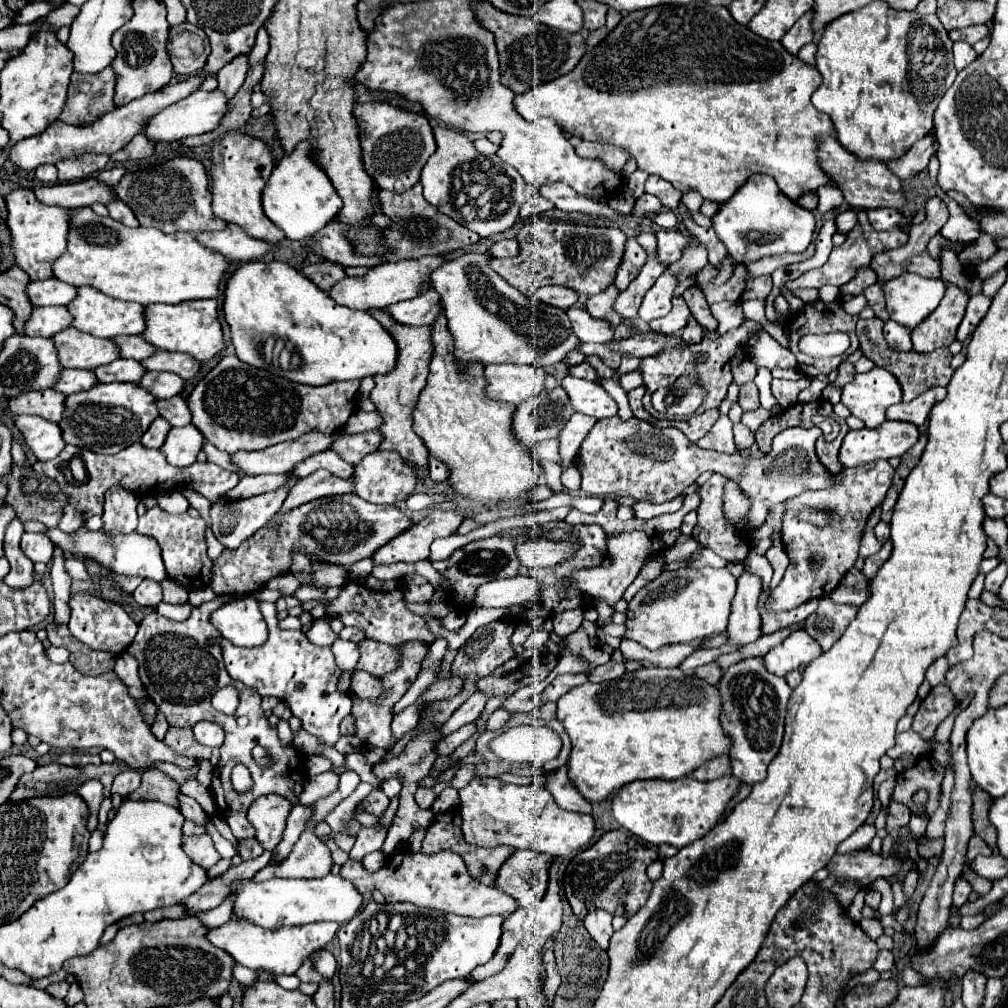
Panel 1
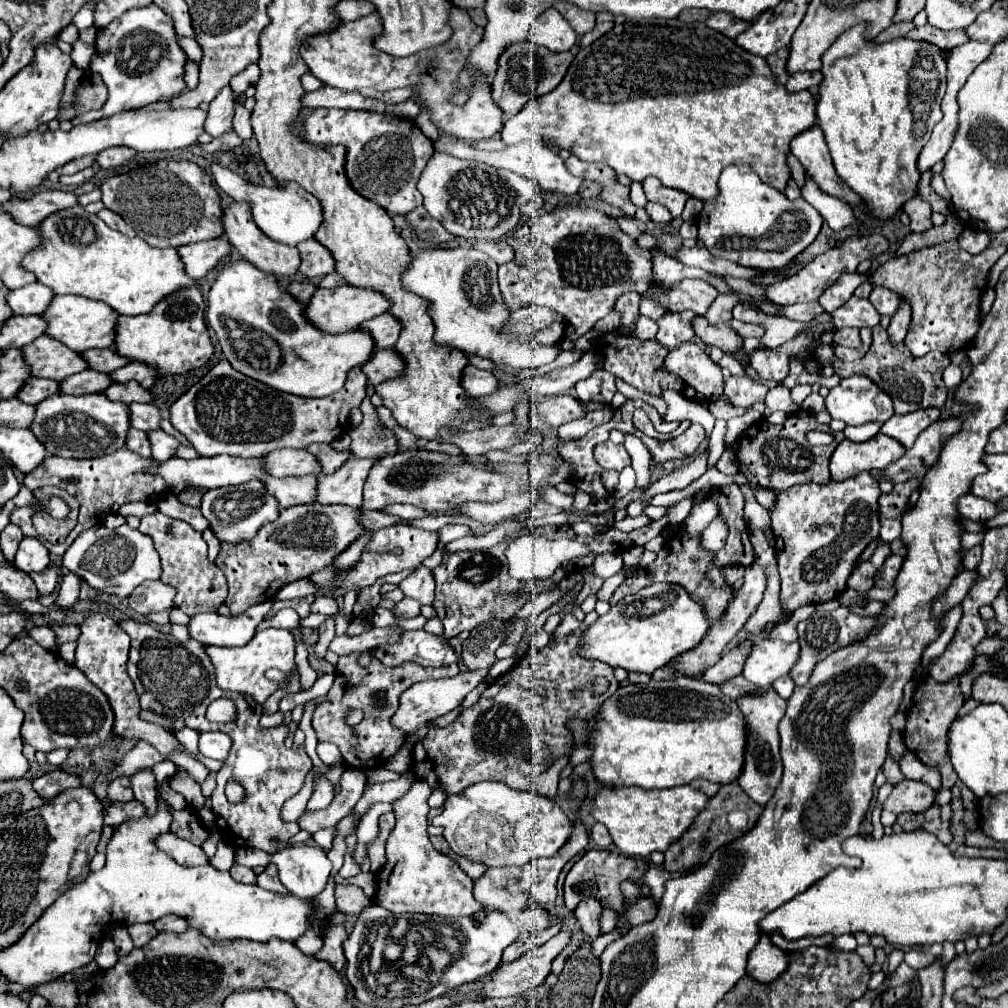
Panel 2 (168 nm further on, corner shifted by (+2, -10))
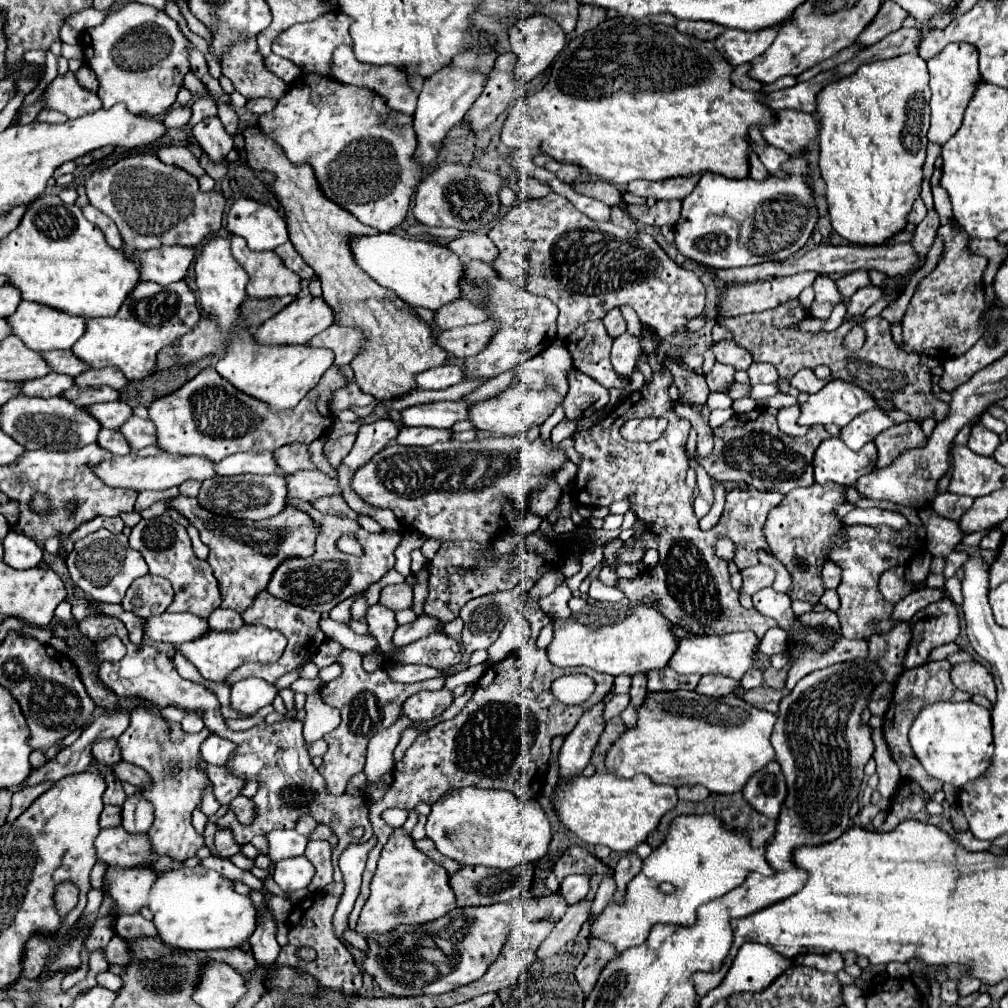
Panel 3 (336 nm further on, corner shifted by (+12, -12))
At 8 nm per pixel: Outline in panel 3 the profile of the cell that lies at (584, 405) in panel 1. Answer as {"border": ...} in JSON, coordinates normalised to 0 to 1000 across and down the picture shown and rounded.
{"border":[[[504,383],[494,395],[486,395],[482,399],[474,399],[468,403],[466,419],[472,423],[472,427],[498,431],[498,433],[522,431],[526,425],[536,423],[550,408],[550,405],[559,399],[559,395],[547,383],[540,387],[526,387],[520,383],[512,383],[512,385],[516,387],[506,389],[506,383]]]}

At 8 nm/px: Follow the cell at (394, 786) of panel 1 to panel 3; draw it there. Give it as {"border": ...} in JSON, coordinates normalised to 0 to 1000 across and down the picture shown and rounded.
{"border":[[[488,897],[484,901],[450,901],[442,909],[417,919],[397,917],[381,927],[369,925],[363,931],[365,940],[361,944],[359,962],[369,968],[369,972],[377,978],[381,986],[387,988],[419,988],[419,986],[446,984],[448,980],[456,980],[480,968],[484,958],[494,950],[504,929],[502,911],[504,911],[504,897]]]}

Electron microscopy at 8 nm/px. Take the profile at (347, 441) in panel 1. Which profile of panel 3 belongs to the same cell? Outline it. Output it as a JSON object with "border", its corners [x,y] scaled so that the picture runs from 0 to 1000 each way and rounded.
{"border":[[[286,440],[272,448],[274,460],[278,460],[278,468],[296,468],[296,466],[313,466],[313,460],[308,456],[308,448],[304,440]]]}

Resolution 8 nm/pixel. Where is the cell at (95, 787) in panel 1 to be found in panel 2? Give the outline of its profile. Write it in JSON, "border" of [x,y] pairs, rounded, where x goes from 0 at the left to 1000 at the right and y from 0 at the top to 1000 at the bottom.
{"border":[[[137,736],[125,750],[123,754],[113,762],[113,766],[109,768],[109,774],[113,774],[113,770],[125,768],[125,770],[133,770],[139,764],[151,762],[157,754],[161,754],[161,750],[157,748],[157,744],[153,740],[149,740],[147,736]]]}

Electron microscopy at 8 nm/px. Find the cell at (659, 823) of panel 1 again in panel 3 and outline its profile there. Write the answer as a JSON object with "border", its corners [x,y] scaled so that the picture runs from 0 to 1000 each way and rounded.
{"border":[[[605,766],[589,768],[585,772],[573,770],[560,776],[550,804],[558,817],[583,837],[599,837],[607,845],[625,847],[633,837],[651,823],[657,810],[671,802],[673,788],[669,780],[647,778],[641,770],[629,770],[627,774],[615,774]]]}

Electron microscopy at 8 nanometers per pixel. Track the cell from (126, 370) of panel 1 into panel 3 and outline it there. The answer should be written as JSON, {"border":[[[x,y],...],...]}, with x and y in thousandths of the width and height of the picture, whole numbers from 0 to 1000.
{"border":[[[48,371],[44,375],[36,375],[36,377],[28,377],[24,379],[22,391],[26,393],[42,393],[42,395],[50,395],[50,393],[60,393],[62,389],[65,389],[67,385],[71,385],[75,379],[71,373],[65,371]]]}

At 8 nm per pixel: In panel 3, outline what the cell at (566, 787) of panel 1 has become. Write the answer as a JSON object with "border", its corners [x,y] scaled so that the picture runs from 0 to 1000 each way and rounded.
{"border":[[[611,688],[599,702],[599,718],[603,718],[607,712],[615,710],[615,706],[625,698],[625,688]]]}

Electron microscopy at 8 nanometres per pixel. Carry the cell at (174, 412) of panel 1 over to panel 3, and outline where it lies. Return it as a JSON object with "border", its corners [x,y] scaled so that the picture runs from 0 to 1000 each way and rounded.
{"border":[[[121,397],[107,401],[91,401],[87,403],[87,407],[91,409],[91,413],[95,413],[95,417],[99,417],[103,425],[111,427],[117,427],[131,413],[131,405]]]}

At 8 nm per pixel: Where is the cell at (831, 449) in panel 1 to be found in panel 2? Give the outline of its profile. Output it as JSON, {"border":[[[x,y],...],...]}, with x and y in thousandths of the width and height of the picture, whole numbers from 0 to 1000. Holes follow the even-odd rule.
{"border":[[[788,409],[782,413],[778,421],[764,421],[760,417],[748,419],[738,431],[732,435],[732,458],[742,464],[742,468],[750,474],[750,478],[758,484],[768,484],[772,488],[796,480],[796,478],[810,478],[817,480],[823,476],[821,470],[821,458],[827,448],[827,444],[837,437],[835,429],[827,431],[827,438],[823,442],[804,442],[798,438],[798,421],[800,421],[800,409]],[[800,464],[800,466],[798,466]]]}

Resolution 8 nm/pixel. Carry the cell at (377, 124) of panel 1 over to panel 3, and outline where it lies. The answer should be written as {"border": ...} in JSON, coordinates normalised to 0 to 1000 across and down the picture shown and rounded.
{"border":[[[298,75],[286,85],[276,105],[256,117],[256,123],[262,133],[280,145],[288,161],[308,163],[315,175],[317,188],[329,200],[349,210],[359,222],[375,226],[377,230],[387,230],[403,216],[411,187],[421,175],[421,167],[411,159],[415,139],[409,127],[409,115],[391,111],[373,91],[349,87],[333,79],[317,79],[317,75]]]}

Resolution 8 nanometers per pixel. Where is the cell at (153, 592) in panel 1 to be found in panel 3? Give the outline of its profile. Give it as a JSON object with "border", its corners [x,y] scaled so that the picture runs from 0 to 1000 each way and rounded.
{"border":[[[147,569],[131,577],[131,581],[123,591],[121,603],[133,607],[135,611],[149,613],[149,611],[161,609],[171,595],[173,595],[171,579],[167,579],[165,573]]]}

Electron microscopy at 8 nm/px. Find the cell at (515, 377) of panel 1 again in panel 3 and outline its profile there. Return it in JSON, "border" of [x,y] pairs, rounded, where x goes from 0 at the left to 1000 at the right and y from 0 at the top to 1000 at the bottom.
{"border":[[[440,361],[437,365],[429,365],[429,367],[423,367],[417,373],[413,373],[413,381],[419,387],[440,387],[440,385],[446,385],[446,383],[458,379],[460,375],[462,375],[462,371],[458,365],[454,365],[450,361]]]}

